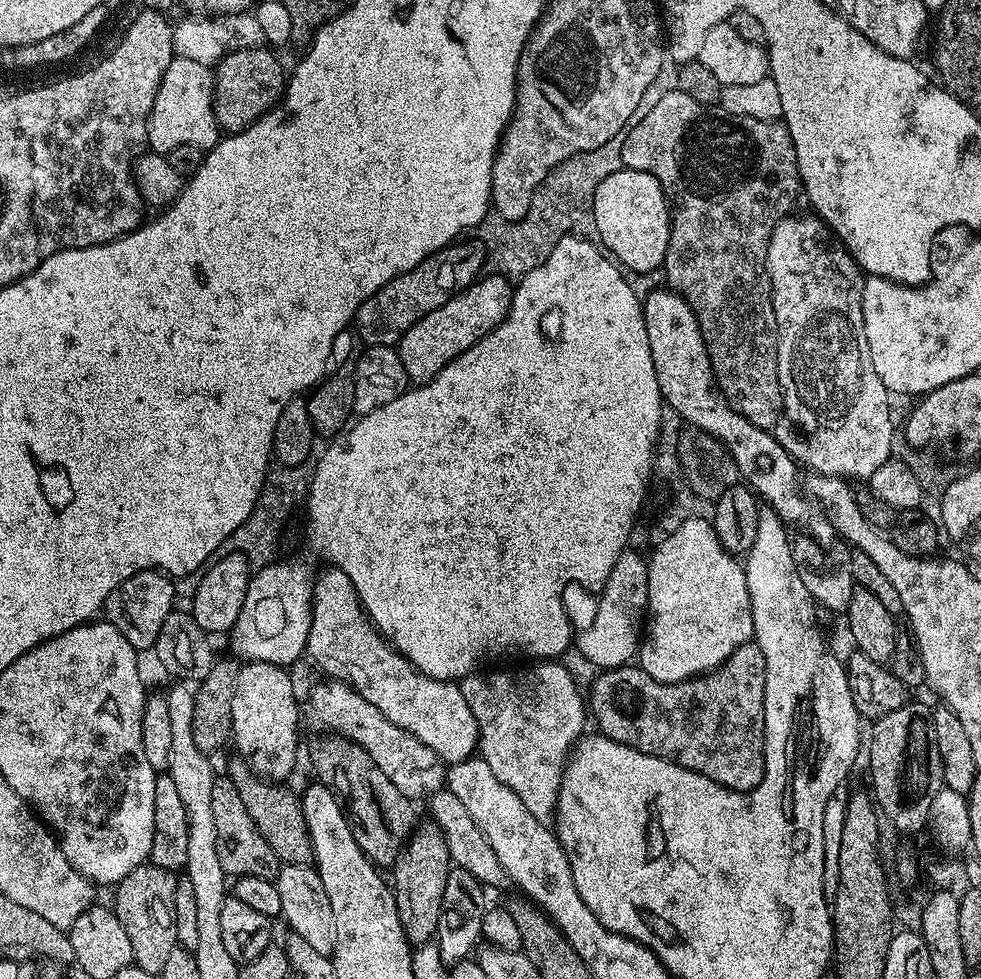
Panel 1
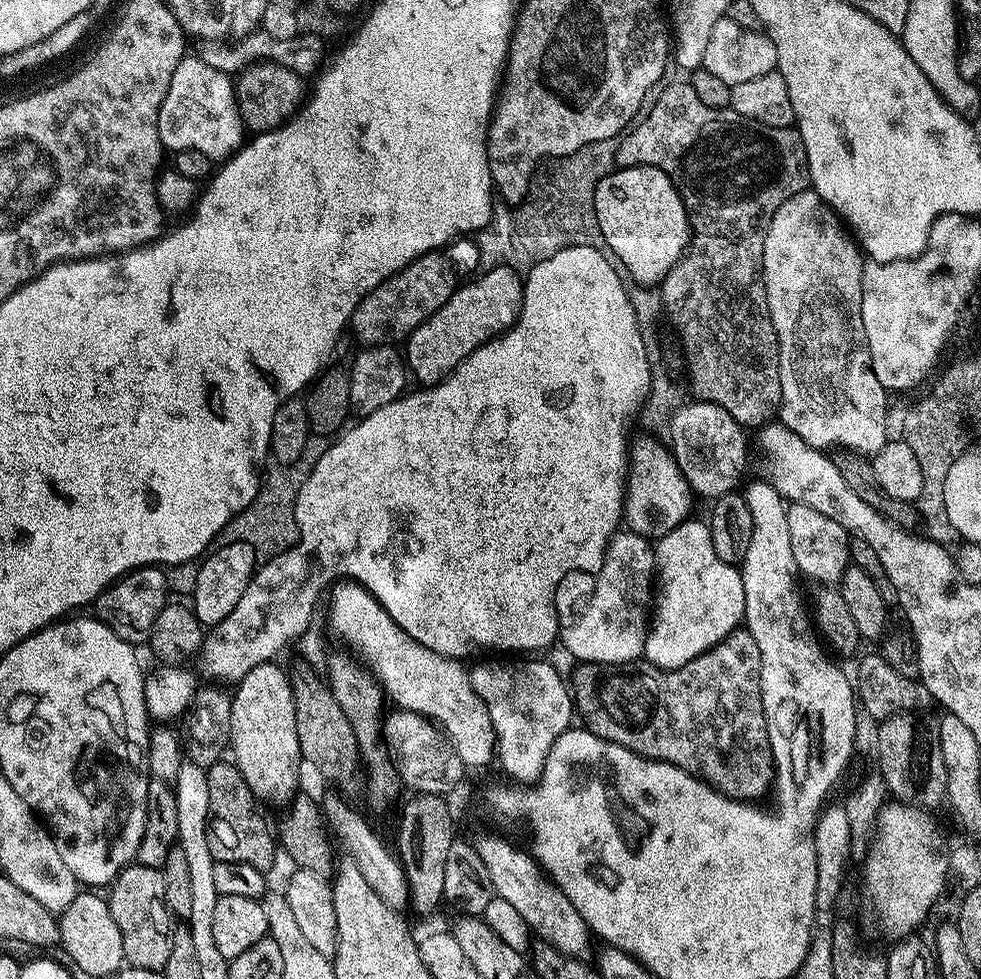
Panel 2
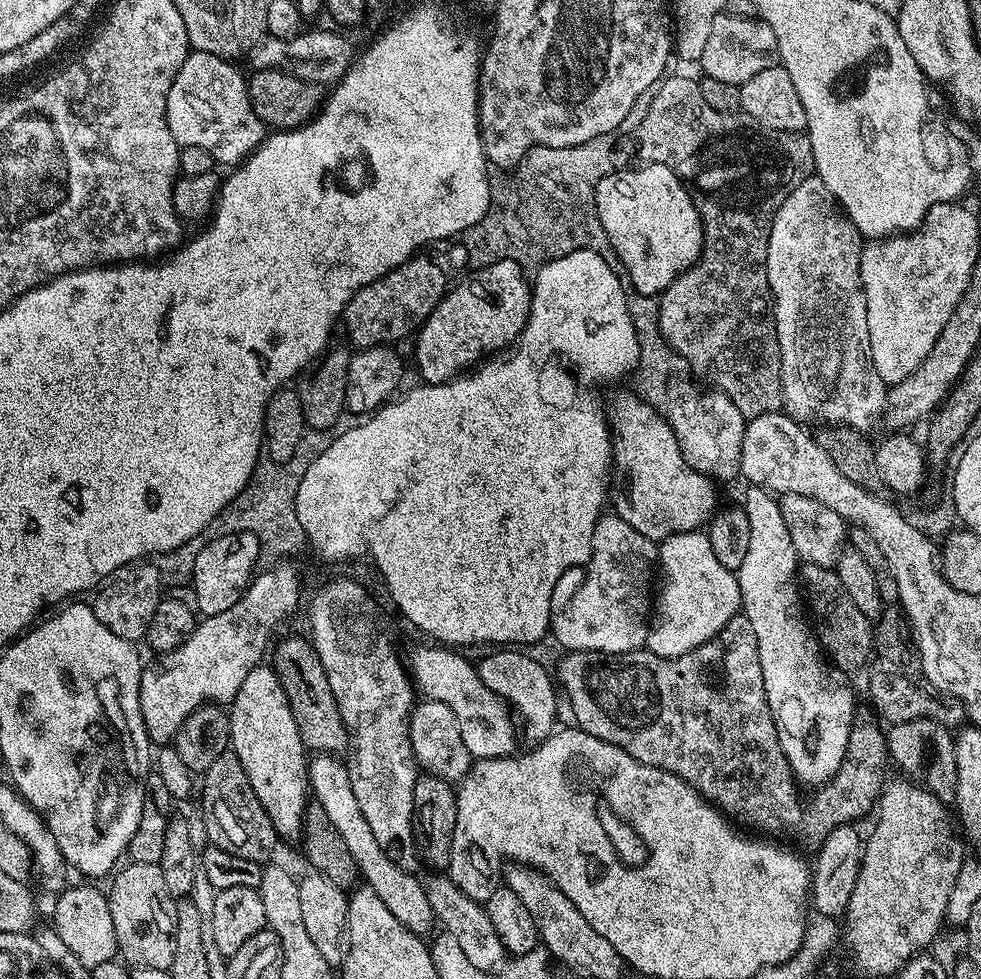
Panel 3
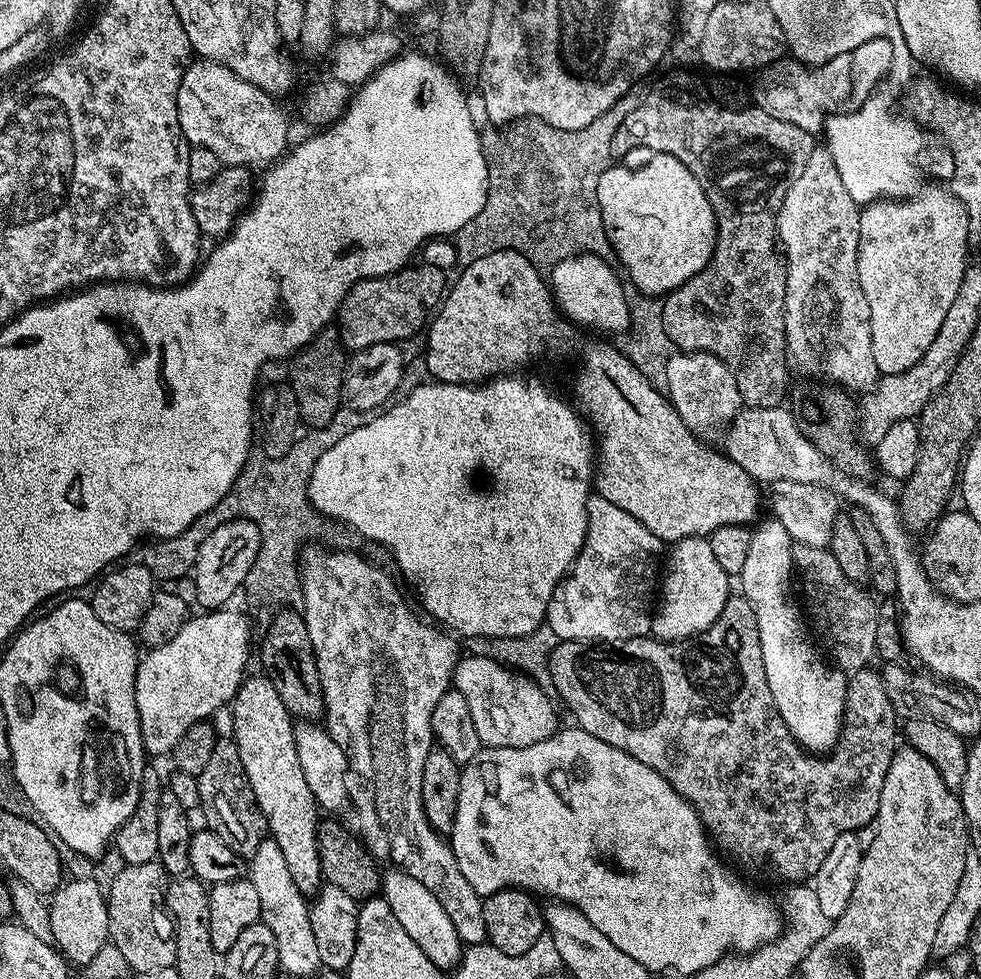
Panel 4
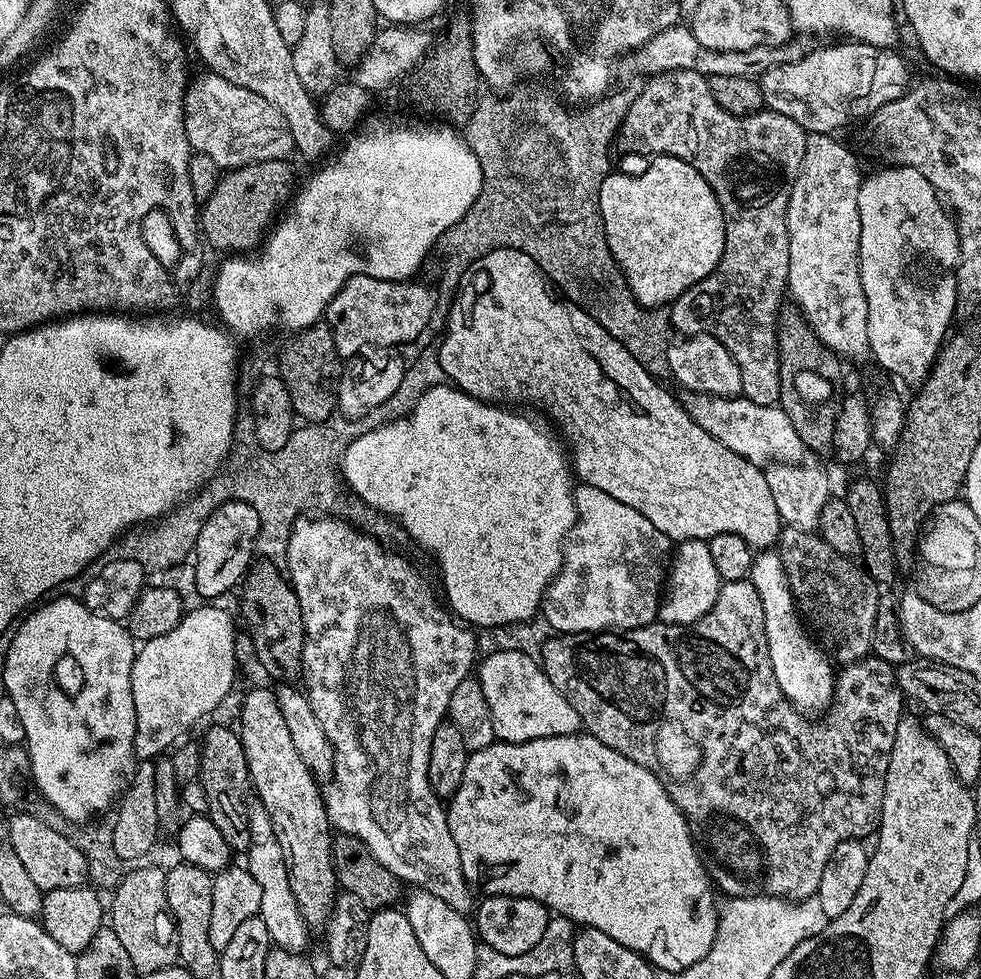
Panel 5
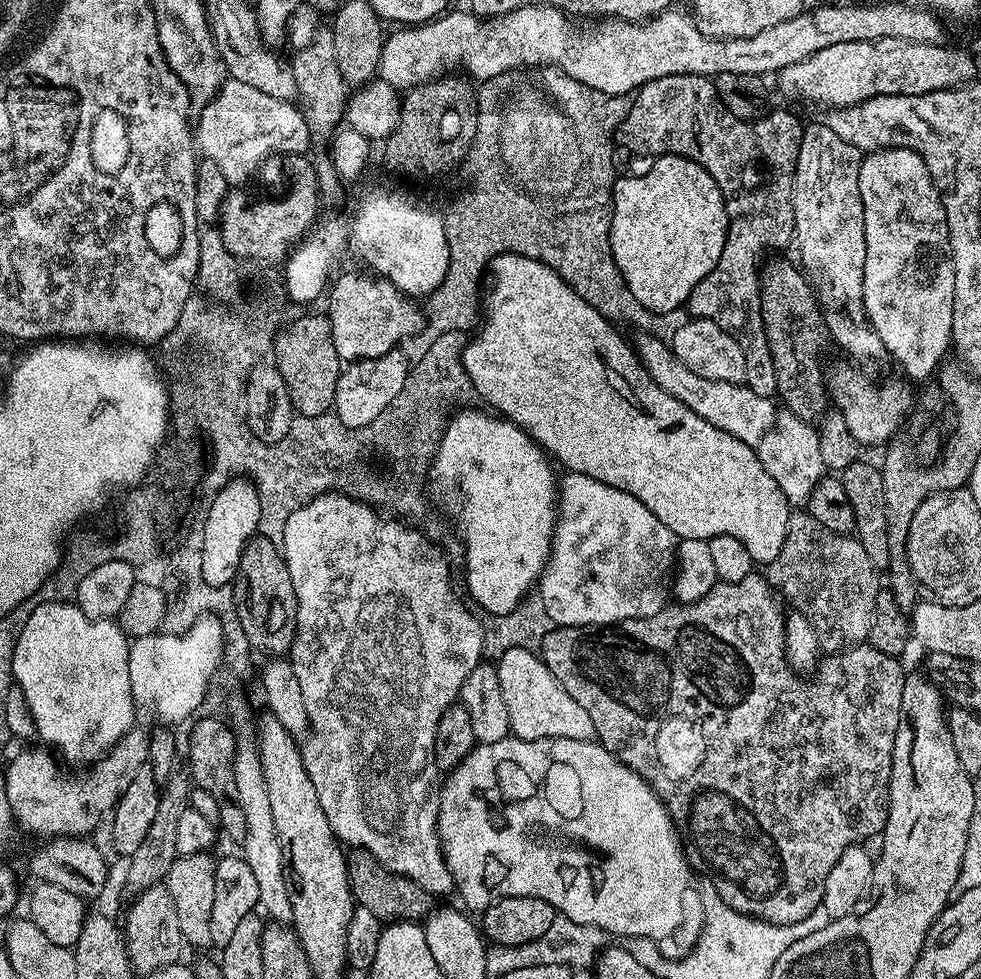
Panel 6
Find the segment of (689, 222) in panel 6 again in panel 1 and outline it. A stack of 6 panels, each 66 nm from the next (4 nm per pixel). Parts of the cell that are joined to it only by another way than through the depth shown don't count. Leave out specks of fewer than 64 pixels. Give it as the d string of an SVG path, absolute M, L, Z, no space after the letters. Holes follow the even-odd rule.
M627 168L622 170L622 174L602 178L602 182L598 182L598 190L594 190L593 210L599 243L629 273L652 274L663 265L672 233L672 214L654 174Z

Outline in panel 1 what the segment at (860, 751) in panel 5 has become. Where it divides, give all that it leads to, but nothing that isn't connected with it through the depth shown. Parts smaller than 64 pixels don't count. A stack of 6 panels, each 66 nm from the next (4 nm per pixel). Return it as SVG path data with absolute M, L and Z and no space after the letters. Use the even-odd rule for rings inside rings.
M749 642L738 646L726 662L722 662L712 672L705 672L703 676L696 677L695 680L683 680L677 684L663 684L650 674L646 674L638 666L625 666L622 668L609 668L601 671L596 680L593 681L586 700L590 705L590 716L596 719L599 735L608 736L614 742L630 746L642 754L657 756L663 760L674 762L686 770L694 770L706 778L710 778L714 783L721 784L723 788L729 788L732 792L749 792L751 788L757 788L762 782L764 773L764 699L766 698L766 658L762 658L762 650L755 642Z

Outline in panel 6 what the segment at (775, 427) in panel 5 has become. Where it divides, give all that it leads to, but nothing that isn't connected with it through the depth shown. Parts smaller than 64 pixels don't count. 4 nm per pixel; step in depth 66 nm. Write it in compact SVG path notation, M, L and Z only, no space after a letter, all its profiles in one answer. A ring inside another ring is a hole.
M640 334L637 337L634 347L644 367L648 369L652 381L662 390L666 390L670 398L678 398L678 402L694 410L694 414L706 418L706 422L718 426L718 430L726 430L726 434L753 446L759 445L773 431L778 420L778 411L776 412L769 397L754 394L754 390L750 390L745 383L731 384L702 378L686 367L661 337L651 334Z

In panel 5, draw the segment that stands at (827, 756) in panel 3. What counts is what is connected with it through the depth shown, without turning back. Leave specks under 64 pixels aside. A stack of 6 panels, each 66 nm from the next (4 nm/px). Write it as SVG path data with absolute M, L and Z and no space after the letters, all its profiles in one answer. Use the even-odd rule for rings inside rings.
M761 551L752 561L750 579L754 590L758 590L758 598L762 598L762 614L766 622L770 664L782 694L798 712L823 713L832 703L832 692L836 689L834 664L823 647L810 635L796 607L796 599L792 597L779 551Z

